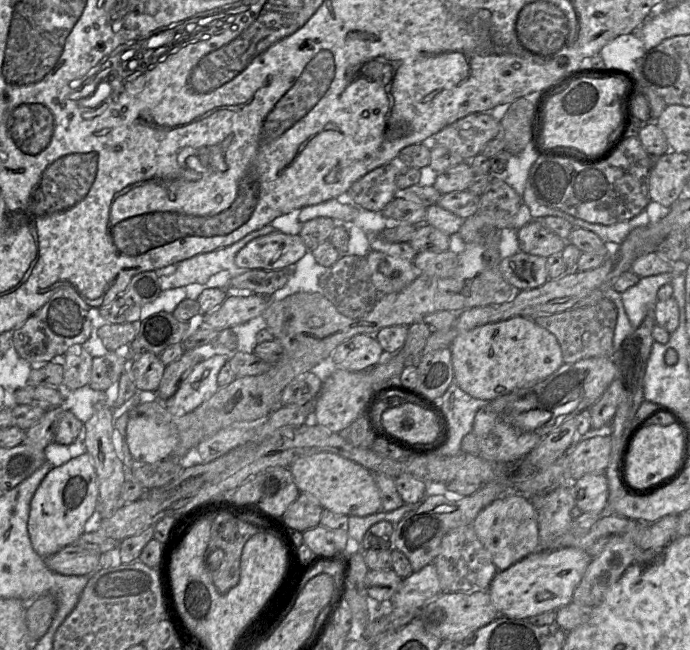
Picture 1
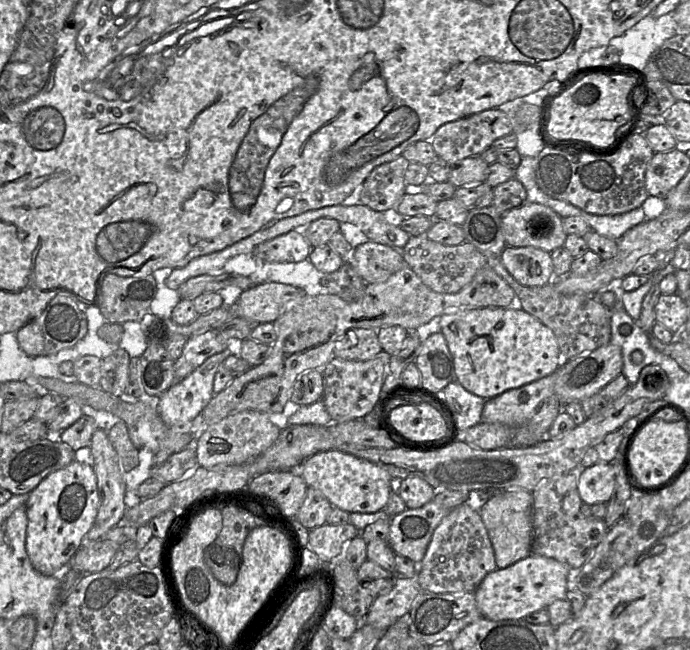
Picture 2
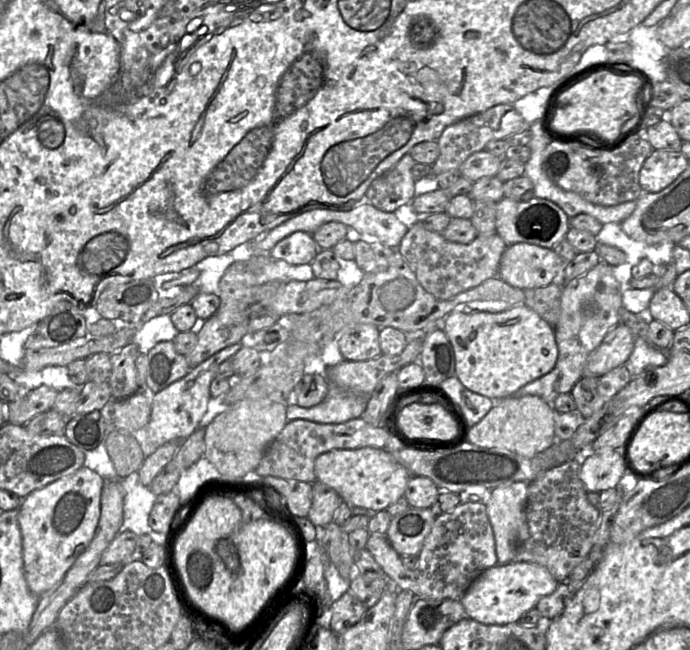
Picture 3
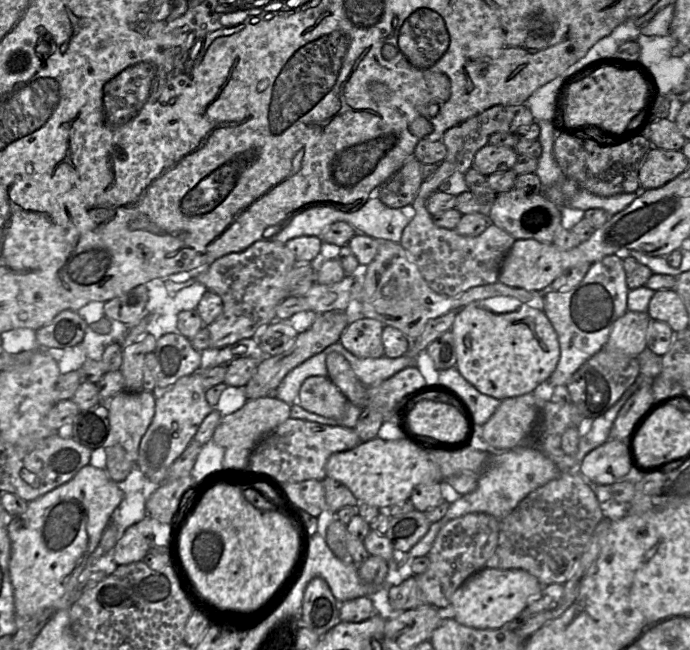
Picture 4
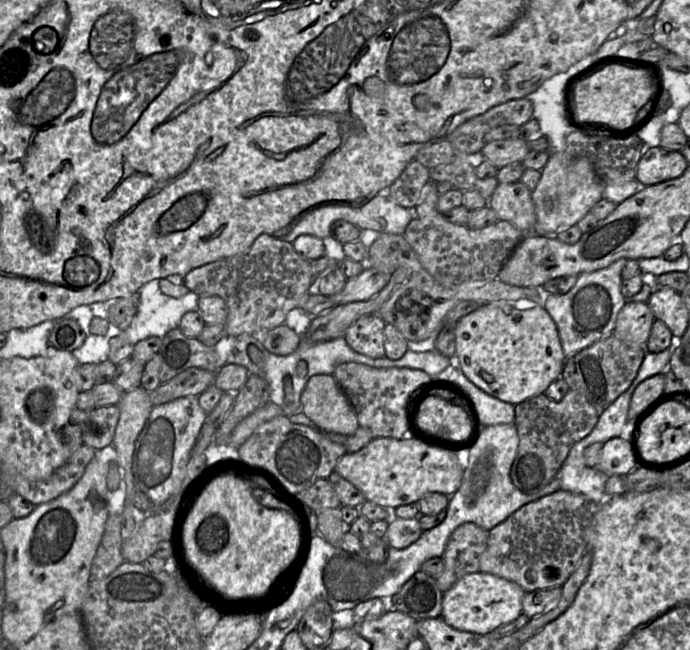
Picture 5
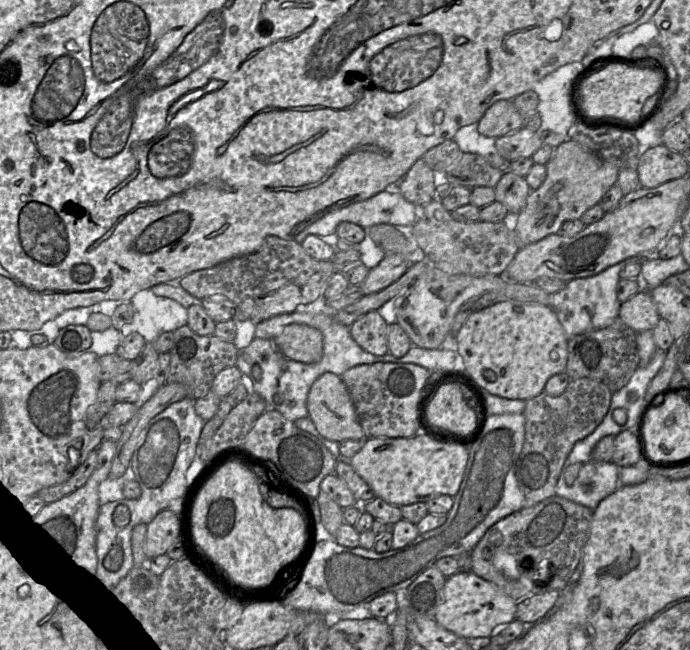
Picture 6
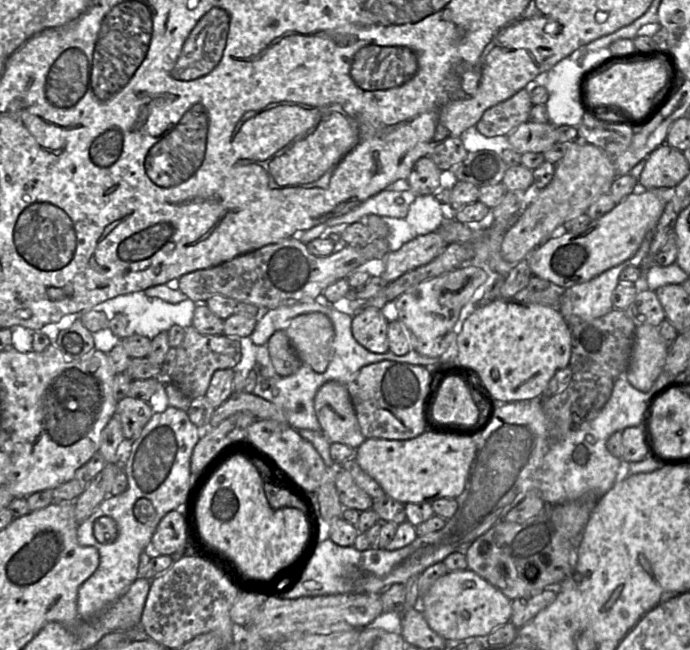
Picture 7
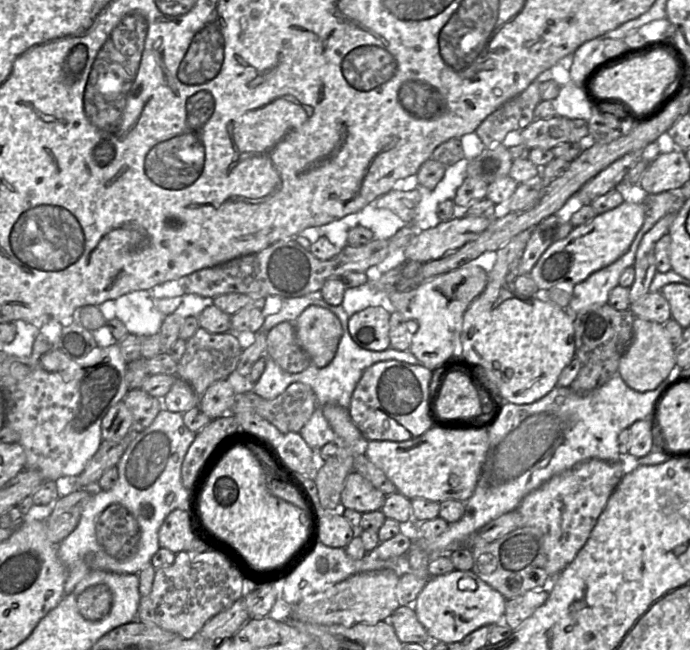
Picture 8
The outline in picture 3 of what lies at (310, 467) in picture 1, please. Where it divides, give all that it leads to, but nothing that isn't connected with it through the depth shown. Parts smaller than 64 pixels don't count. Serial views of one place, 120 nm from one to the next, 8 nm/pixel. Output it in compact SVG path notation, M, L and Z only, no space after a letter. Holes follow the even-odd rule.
M383 448L333 449L319 455L314 461L317 481L334 489L344 503L373 511L386 510L404 496L411 477L409 471Z

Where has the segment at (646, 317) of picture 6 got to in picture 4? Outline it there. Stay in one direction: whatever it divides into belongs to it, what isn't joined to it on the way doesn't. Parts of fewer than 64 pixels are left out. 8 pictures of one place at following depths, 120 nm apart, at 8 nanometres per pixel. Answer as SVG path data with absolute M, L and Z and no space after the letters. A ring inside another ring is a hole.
M626 311L612 325L605 350L637 357L647 345L647 332L651 322L647 312Z

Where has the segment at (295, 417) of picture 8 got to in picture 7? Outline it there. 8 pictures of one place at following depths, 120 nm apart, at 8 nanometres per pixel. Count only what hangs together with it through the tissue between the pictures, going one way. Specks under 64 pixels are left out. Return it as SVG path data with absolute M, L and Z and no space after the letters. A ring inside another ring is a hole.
M240 392L233 393L222 405L217 407L210 419L209 428L218 426L222 421L237 412L249 411L256 419L275 420L288 423L283 409L255 394Z

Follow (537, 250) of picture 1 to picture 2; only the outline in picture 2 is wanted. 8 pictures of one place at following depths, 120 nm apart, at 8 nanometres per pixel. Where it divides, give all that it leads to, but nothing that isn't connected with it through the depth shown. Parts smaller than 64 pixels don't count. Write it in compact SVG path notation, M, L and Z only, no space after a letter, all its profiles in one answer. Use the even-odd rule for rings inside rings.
M542 204L511 209L502 214L501 222L507 246L532 246L551 253L566 241L562 217Z

